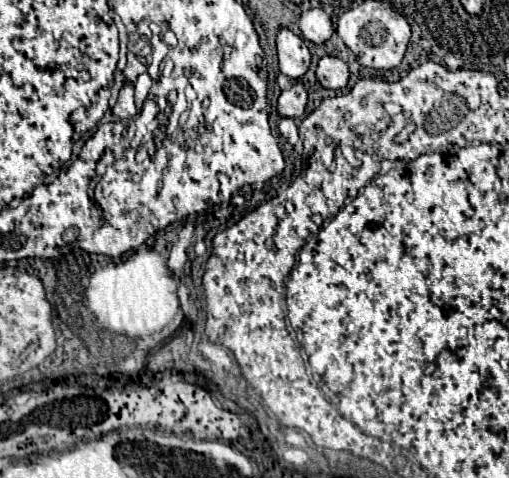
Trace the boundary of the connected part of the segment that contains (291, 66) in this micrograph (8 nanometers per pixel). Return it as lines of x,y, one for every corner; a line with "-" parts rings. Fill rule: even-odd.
287,28
277,34
277,56
279,72
289,76
291,80
299,80
307,72
311,62
311,54
305,42

